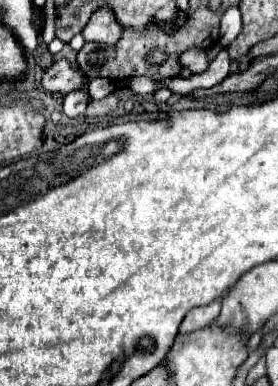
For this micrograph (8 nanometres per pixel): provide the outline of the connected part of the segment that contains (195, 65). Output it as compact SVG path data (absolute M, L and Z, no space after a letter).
M186 50L184 54L180 54L180 60L178 60L184 68L188 68L192 74L198 74L198 72L204 72L208 68L208 58L202 50Z

